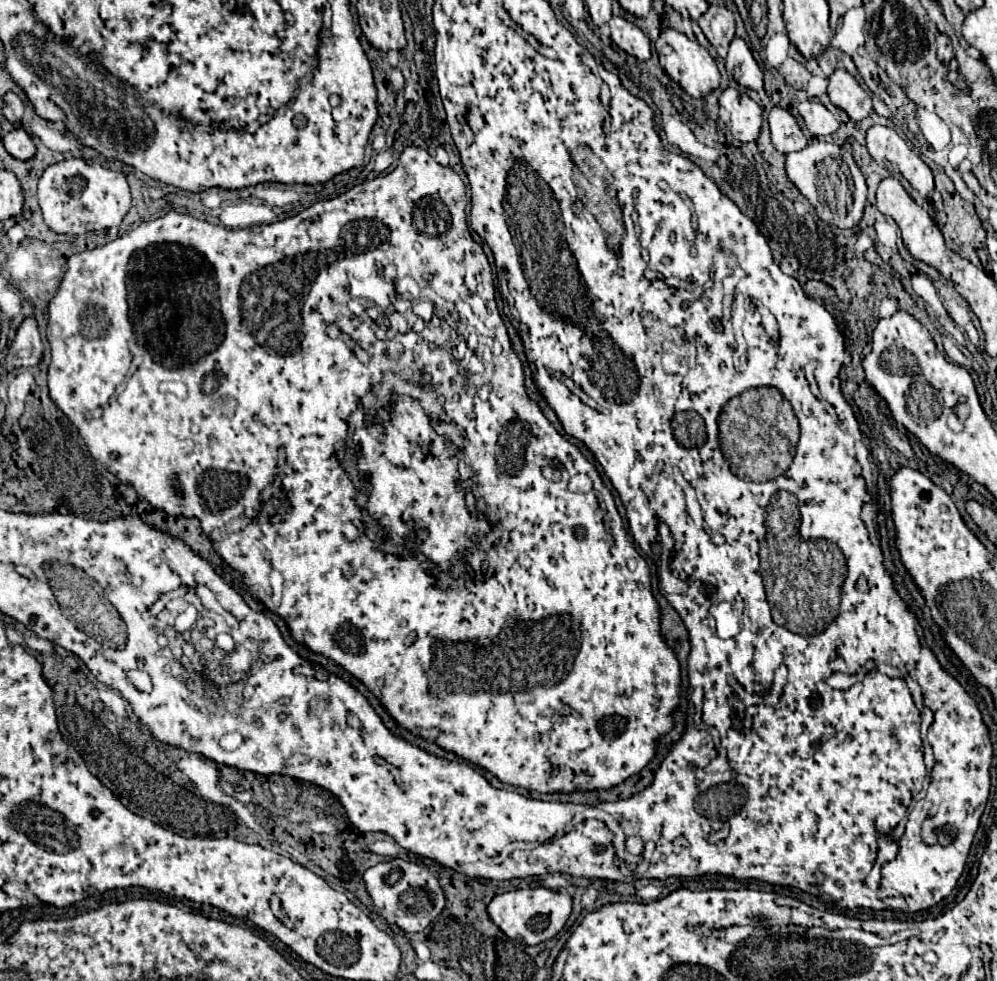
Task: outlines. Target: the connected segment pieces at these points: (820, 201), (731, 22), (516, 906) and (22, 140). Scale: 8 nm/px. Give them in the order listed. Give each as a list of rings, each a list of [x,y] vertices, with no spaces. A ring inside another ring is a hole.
[[[827,141],[809,143],[805,149],[789,153],[785,167],[787,177],[811,201],[811,205],[817,209],[817,215],[823,221],[837,225],[841,229],[855,227],[861,221],[867,197],[867,185],[863,173],[859,171],[853,155],[847,149]]]
[[[709,5],[709,9],[699,17],[699,25],[713,47],[727,49],[735,37],[735,19],[725,5]]]
[[[545,887],[534,889],[517,889],[509,893],[495,895],[493,901],[489,903],[487,911],[493,923],[509,937],[515,941],[521,941],[525,945],[537,945],[541,941],[547,941],[555,937],[567,923],[571,915],[571,895],[565,889],[551,891]]]
[[[21,127],[13,129],[11,133],[7,133],[3,137],[3,145],[5,145],[9,155],[13,155],[15,159],[21,159],[21,161],[27,161],[27,159],[31,159],[37,153],[33,137]]]

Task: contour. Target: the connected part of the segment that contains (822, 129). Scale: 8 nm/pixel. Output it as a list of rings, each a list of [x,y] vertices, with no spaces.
[[[819,99],[801,101],[799,115],[803,117],[811,135],[833,135],[839,129],[839,119]]]

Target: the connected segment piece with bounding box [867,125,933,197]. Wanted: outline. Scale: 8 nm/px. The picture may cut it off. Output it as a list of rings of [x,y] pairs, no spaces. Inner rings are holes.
[[[873,125],[867,131],[867,151],[891,173],[901,173],[923,197],[933,191],[933,173],[927,163],[891,127]]]

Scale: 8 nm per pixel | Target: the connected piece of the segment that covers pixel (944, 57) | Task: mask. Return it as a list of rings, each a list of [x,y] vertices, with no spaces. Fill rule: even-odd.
[[[939,33],[936,36],[935,44],[937,48],[937,58],[943,61],[943,63],[949,63],[954,57],[951,39],[947,35]]]

